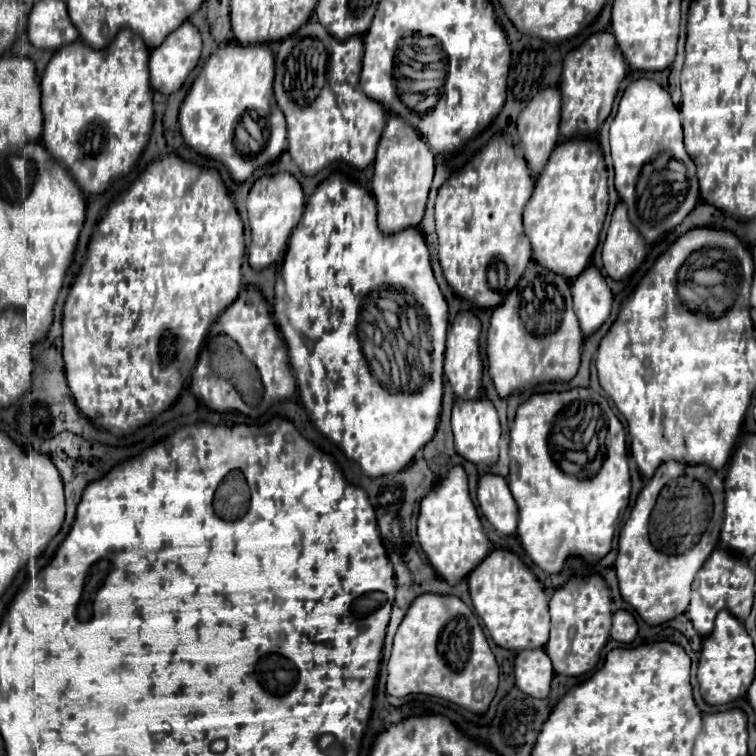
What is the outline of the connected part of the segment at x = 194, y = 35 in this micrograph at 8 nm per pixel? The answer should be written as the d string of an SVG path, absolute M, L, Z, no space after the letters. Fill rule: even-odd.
M186 21L172 31L160 47L150 53L150 83L154 69L154 89L162 95L172 95L182 87L190 71L198 65L202 39L198 29Z

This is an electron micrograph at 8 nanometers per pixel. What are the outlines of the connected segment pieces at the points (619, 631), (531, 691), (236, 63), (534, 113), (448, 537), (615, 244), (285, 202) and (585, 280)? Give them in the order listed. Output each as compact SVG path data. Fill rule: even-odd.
M616 611L614 613L614 623L612 623L612 639L620 643L632 643L638 633L638 625L632 613L628 611Z
M544 649L520 651L514 661L514 675L516 675L516 687L522 693L536 699L548 697L554 669Z
M230 43L218 47L210 59L204 63L200 75L196 77L192 89L188 91L180 107L180 133L184 143L198 155L220 161L236 183L248 181L256 169L276 161L286 151L286 121L276 105L274 91L274 53L266 43L258 45L238 45ZM246 111L256 113L266 121L270 139L266 149L256 157L248 159L236 153L234 129Z
M550 87L550 89L540 91L540 93L526 105L526 109L520 113L520 117L518 117L518 121L516 121L518 137L520 137L520 141L522 141L522 145L524 145L524 149L526 149L524 159L526 159L528 167L530 167L532 179L536 179L536 177L542 173L544 165L548 163L548 157L550 157L552 149L558 145L558 141L560 141L560 139L558 139L558 137L560 137L558 127L560 127L560 91L554 89L554 87Z
M456 465L444 481L440 481L420 503L420 517L418 517L418 539L428 555L430 565L434 567L436 575L450 585L456 585L464 577L480 565L490 553L490 541L482 531L482 523L478 511L468 495L468 481L466 473L460 465Z
M620 201L614 209L612 223L602 249L604 269L608 277L620 281L632 275L642 265L644 259L646 259L646 241L644 237L640 237L638 241L638 231L626 215L626 205Z
M282 173L274 177L262 177L250 189L246 207L248 207L248 221L250 221L250 233L252 233L250 247L248 247L248 263L252 269L262 271L278 263L280 257L284 255L288 237L304 213L304 193L300 183L292 175Z
M590 265L580 277L576 277L570 287L574 295L574 309L580 321L580 329L584 337L590 337L610 317L612 293L602 273L594 265Z

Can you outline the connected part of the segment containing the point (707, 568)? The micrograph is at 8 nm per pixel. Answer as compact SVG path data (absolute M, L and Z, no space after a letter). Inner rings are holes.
M716 549L702 565L692 583L692 601L688 607L688 617L698 635L708 637L714 629L714 619L718 611L726 609L730 611L730 615L734 615L738 621L744 623L746 617L750 615L752 601L754 601L754 571L748 567L748 561L730 551Z

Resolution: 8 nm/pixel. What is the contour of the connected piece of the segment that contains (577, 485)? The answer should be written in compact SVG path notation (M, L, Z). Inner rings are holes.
M570 389L564 393L532 395L518 407L510 429L510 475L508 485L520 507L518 537L526 555L548 575L560 573L568 557L580 557L586 563L596 563L612 549L612 537L620 517L630 501L630 475L626 461L624 427L612 409L606 405L606 459L602 469L592 479L566 475L550 457L548 433L556 415L574 401L596 401L590 389Z

